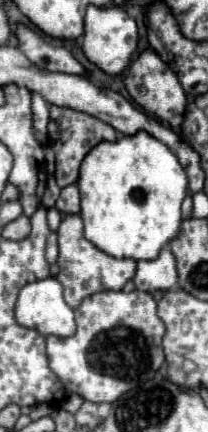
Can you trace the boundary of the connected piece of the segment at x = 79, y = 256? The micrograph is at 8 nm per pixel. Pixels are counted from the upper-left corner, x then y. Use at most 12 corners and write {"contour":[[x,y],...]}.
{"contour":[[79,214],[57,230],[65,302],[121,290],[137,270],[83,236]]}

